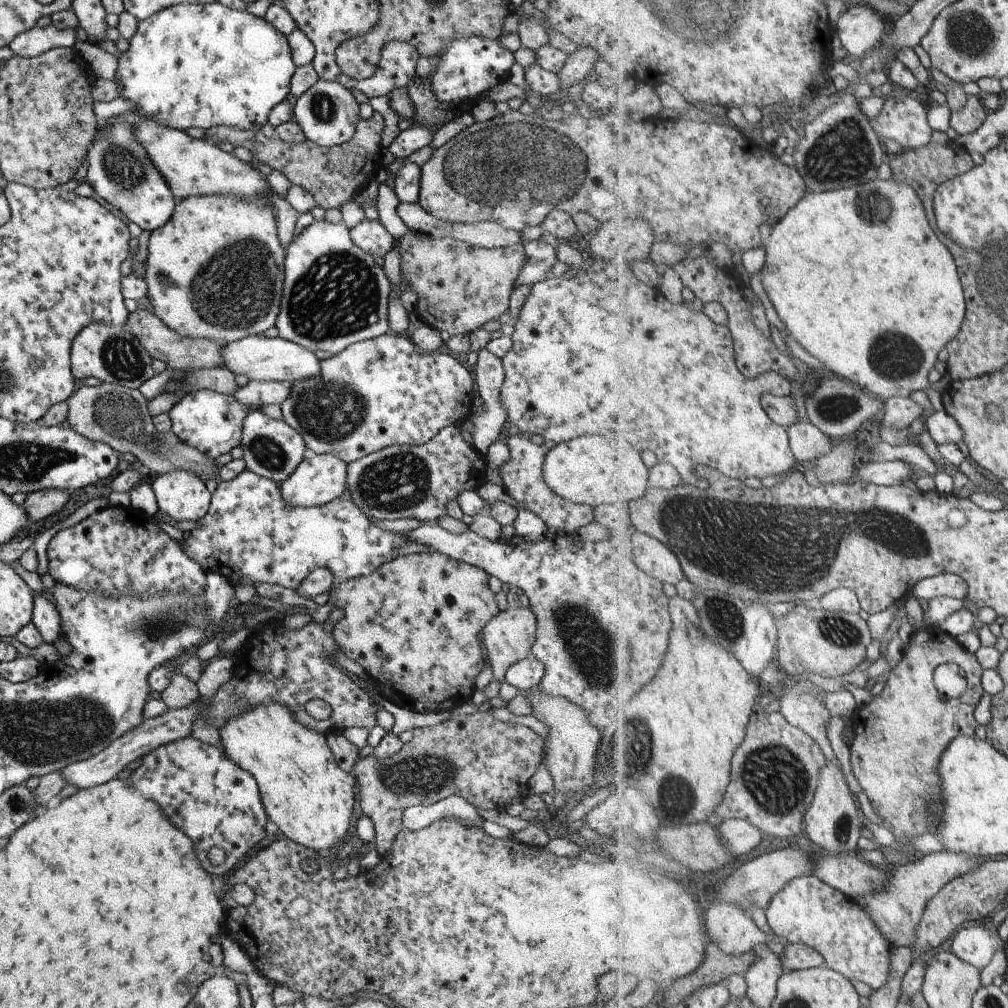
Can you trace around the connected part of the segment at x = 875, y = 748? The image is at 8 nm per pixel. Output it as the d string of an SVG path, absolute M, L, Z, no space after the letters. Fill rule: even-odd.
M927 626L915 630L911 640L903 648L903 657L889 673L889 682L883 692L878 694L868 705L858 708L850 718L855 740L850 747L852 772L857 778L862 791L866 794L883 823L897 836L899 843L910 847L908 840L927 832L936 832L945 818L944 791L942 776L937 774L939 758L947 747L959 735L975 737L977 718L975 708L981 702L986 690L982 683L984 668L976 653L966 650L953 635L944 631L941 626ZM957 662L965 673L967 682L965 692L954 698L943 696L935 684L935 670L941 664Z

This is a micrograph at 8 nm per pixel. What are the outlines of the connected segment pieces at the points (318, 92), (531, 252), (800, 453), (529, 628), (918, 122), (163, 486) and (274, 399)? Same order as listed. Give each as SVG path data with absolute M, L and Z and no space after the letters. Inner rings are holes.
M317 79L296 98L292 108L292 120L299 125L307 141L329 148L339 146L351 138L360 119L359 109L351 92L344 86L335 81Z
M541 239L525 243L523 248L526 261L520 268L514 288L521 284L531 286L549 278L551 266L556 260L556 250Z
M807 418L789 426L787 436L789 436L789 446L791 450L794 450L800 465L804 462L813 463L835 448L834 439L827 436Z
M507 607L505 611L499 611L480 630L481 646L485 660L488 661L493 680L503 682L507 668L513 663L529 656L530 648L534 643L536 633L536 618L529 608Z
M888 97L881 114L870 119L870 122L879 141L894 140L904 150L927 146L933 136L922 98Z
M174 470L150 478L158 510L176 522L197 520L210 505L210 494L204 479L186 470Z
M248 381L245 386L240 386L232 397L242 405L247 405L251 410L260 410L266 404L281 404L290 391L287 381Z

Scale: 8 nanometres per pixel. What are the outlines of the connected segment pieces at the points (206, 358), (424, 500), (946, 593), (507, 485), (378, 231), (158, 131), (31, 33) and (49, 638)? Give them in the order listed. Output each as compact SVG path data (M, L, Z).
M138 306L132 313L128 313L124 324L129 326L129 334L139 341L151 359L158 358L166 364L167 368L175 369L177 373L222 366L220 348L223 344L209 339L182 337L168 329L152 312L143 306Z
M449 425L442 428L422 445L391 445L372 452L363 458L351 461L346 468L346 488L351 495L351 502L362 510L369 519L395 520L395 518L415 518L419 522L436 521L439 517L447 515L445 505L448 500L456 500L462 490L477 490L481 484L487 482L484 454L481 454L472 444L461 437L458 425Z
M941 572L918 581L912 594L919 600L927 602L937 597L953 597L967 601L968 590L968 582L960 574Z
M508 436L505 444L509 450L509 461L499 468L503 487L507 494L519 506L532 512L539 522L546 526L548 536L571 535L579 527L584 527L592 521L593 513L590 506L574 503L557 496L542 477L542 462L548 451L541 441L528 436Z
M364 218L350 228L348 233L351 242L373 258L383 258L392 250L393 238L378 220L369 221Z
M144 118L143 120L135 122L132 126L132 130L134 131L135 142L143 147L151 164L163 177L175 200L190 196L231 195L237 199L243 197L263 197L268 203L271 203L265 197L265 192L267 192L269 188L268 182L267 180L266 182L263 180L261 173L253 168L251 162L244 163L238 160L235 155L221 151L217 145L207 142L205 138L192 138L185 134L184 131L158 125L151 119Z
M49 25L33 26L19 33L8 47L17 57L34 57L55 47L72 47L76 41L76 28L57 30Z
M35 594L32 596L30 621L41 634L43 642L52 644L55 639L61 637L60 618L48 595Z

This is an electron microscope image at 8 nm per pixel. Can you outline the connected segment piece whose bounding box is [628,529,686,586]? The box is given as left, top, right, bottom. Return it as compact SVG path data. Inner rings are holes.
M636 529L628 535L632 539L634 561L645 572L675 586L686 578L679 557L658 538Z

